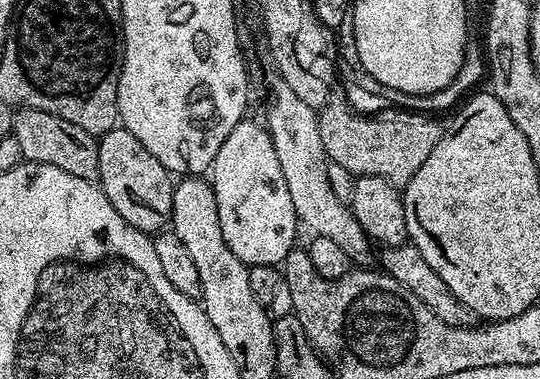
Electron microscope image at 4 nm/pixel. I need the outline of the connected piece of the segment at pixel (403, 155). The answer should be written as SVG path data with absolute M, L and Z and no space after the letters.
M328 101L327 105L318 111L319 131L321 132L321 144L325 144L325 152L333 164L341 164L345 172L356 176L377 176L390 180L394 186L400 188L413 180L413 172L425 164L429 152L437 148L437 140L444 132L442 125L435 123L434 117L422 112L410 110L392 109L392 114L375 114L370 118L367 114L354 114L343 102Z

